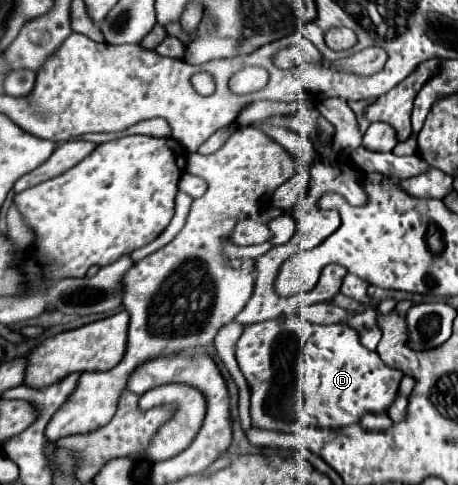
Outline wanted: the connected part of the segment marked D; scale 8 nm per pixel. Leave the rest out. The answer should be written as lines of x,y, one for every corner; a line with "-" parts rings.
299,316
245,326
235,354
251,390
253,428
275,428
273,384
277,378
281,384
283,372
299,372
299,394
305,406
301,422
315,428
341,428
357,424
367,412
387,412
403,378
399,370
387,368
377,352
367,350
351,326
321,326

